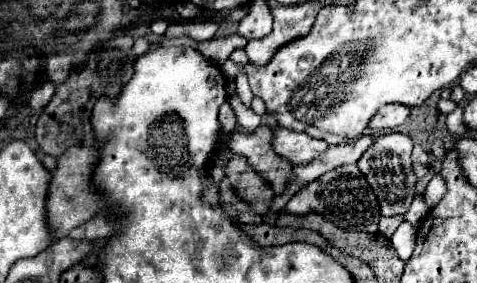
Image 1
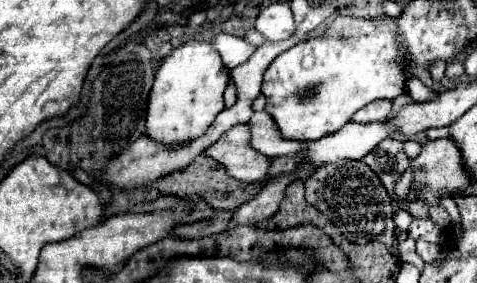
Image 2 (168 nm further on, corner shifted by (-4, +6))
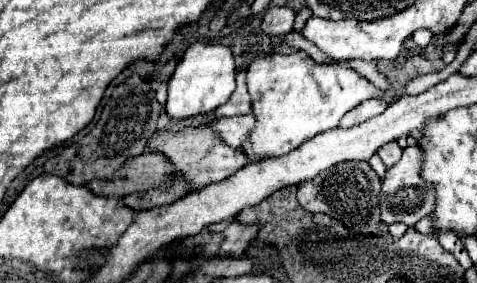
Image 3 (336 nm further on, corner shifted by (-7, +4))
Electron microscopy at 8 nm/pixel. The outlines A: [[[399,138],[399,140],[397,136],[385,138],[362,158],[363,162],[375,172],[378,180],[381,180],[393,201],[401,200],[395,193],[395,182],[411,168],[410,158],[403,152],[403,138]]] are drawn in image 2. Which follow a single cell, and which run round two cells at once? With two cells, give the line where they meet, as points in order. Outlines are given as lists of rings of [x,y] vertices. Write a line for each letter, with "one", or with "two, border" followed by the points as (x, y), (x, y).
A: one

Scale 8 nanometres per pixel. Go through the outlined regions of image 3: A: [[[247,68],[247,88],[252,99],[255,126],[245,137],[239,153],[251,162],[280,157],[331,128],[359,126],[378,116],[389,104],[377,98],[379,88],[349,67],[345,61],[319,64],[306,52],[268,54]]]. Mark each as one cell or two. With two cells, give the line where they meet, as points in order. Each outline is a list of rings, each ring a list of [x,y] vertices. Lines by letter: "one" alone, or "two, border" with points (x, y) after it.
A: two, border (376, 97), (365, 99), (352, 107), (339, 120), (338, 126)

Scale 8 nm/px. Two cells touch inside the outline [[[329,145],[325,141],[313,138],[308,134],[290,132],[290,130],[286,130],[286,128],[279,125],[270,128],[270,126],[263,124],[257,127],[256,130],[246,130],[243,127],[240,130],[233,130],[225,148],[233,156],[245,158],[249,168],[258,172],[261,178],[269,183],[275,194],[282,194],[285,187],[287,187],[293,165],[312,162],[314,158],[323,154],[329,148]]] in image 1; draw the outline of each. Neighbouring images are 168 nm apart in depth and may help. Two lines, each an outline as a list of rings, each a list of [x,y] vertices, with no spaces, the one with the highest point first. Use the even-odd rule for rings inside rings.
[[[265,124],[256,130],[241,127],[230,133],[225,148],[233,156],[242,156],[253,171],[258,172],[275,194],[282,194],[287,187],[293,165],[289,160],[278,156],[271,147],[273,132]]]
[[[279,125],[273,127],[272,132],[271,147],[273,151],[278,156],[289,160],[291,165],[312,162],[314,158],[323,154],[330,145],[308,134],[290,132],[290,130],[286,130]]]

